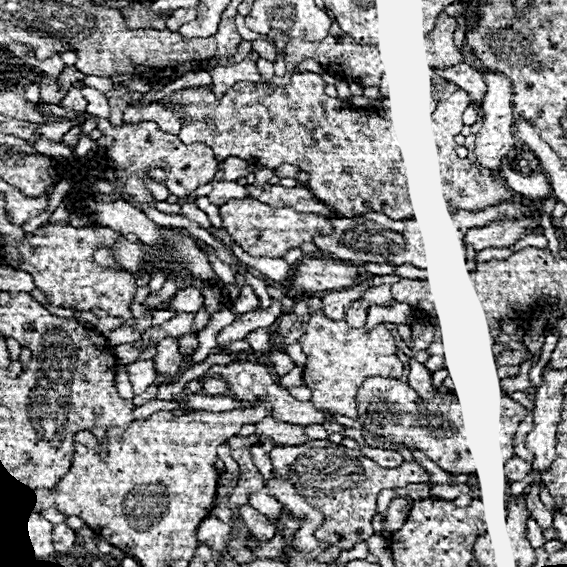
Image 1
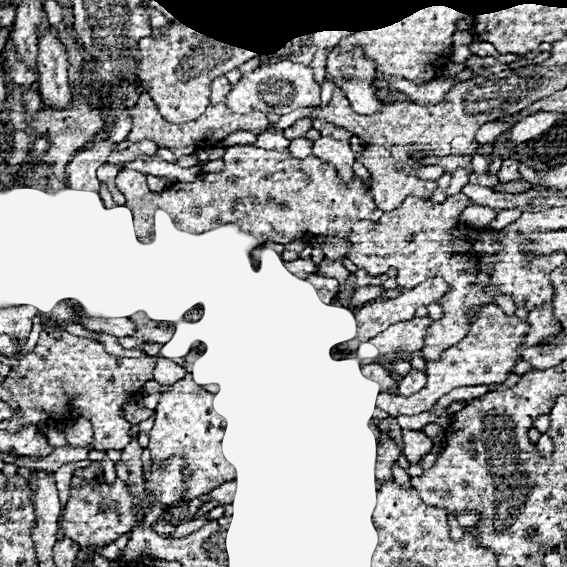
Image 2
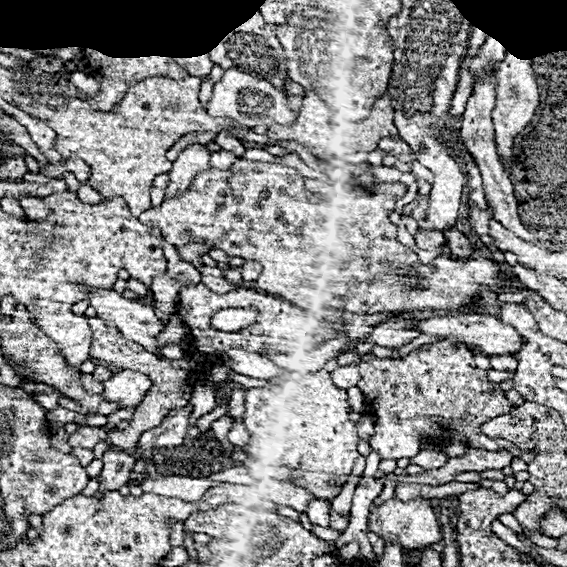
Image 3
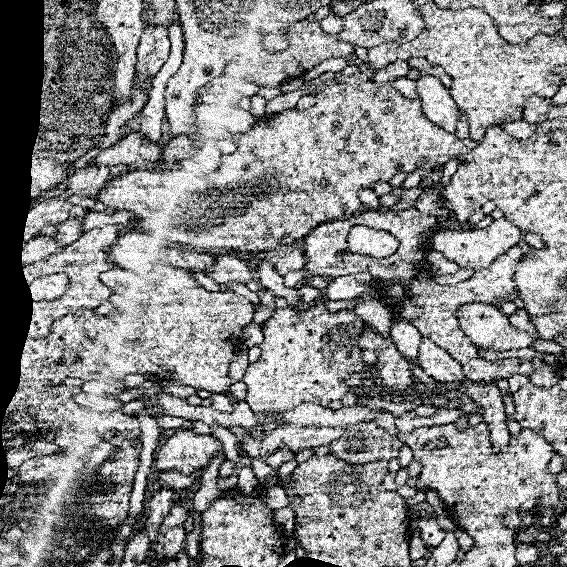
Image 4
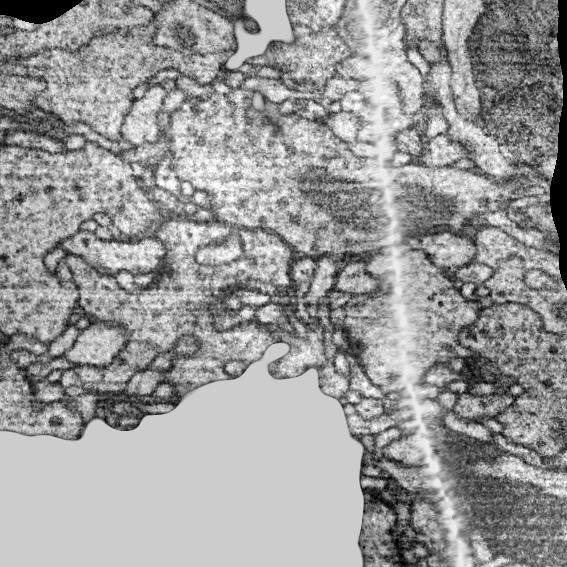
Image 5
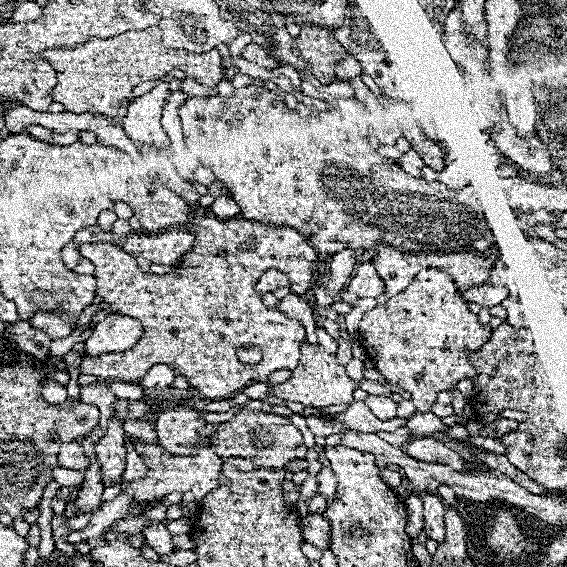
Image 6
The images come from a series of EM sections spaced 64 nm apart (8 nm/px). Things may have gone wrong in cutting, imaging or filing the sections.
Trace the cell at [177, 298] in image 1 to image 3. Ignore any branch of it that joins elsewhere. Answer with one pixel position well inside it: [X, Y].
[128, 387]

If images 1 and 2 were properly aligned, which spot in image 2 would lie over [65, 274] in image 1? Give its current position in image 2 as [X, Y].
[489, 350]

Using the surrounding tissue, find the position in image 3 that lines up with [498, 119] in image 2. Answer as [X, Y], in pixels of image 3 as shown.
[32, 113]

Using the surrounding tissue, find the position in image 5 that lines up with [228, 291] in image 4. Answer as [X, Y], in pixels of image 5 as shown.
[366, 295]

